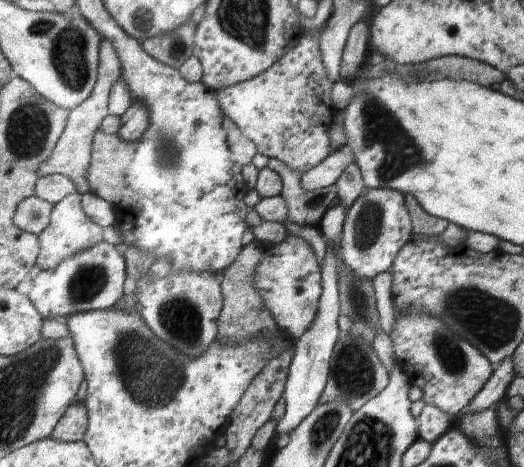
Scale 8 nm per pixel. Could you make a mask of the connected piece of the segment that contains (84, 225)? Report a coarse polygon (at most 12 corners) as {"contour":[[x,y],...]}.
{"contour":[[81,194],[53,206],[38,236],[42,271],[103,242]]}

